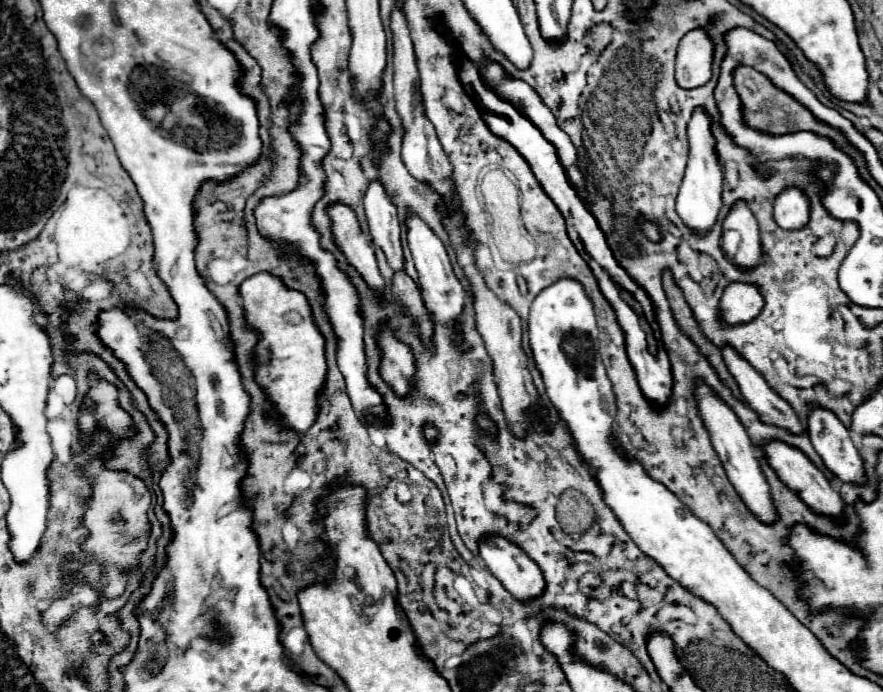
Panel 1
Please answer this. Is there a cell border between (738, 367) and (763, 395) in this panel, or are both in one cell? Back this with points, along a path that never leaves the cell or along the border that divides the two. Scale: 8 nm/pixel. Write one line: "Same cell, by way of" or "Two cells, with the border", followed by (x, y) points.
Same cell, by way of (747, 385)

